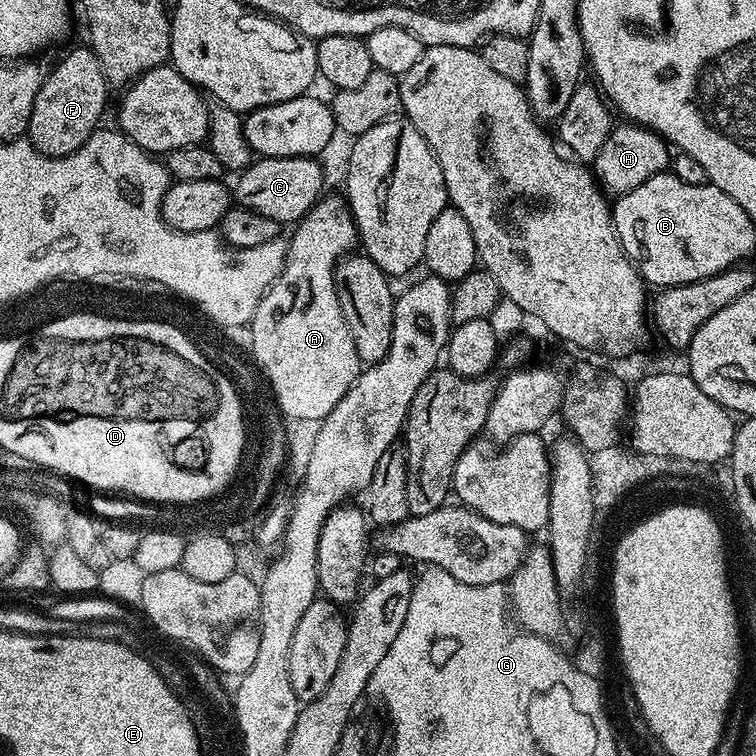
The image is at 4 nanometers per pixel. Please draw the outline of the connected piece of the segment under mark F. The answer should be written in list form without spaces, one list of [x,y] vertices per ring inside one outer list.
[[[91,47],[72,48],[45,75],[42,86],[38,90],[38,98],[34,98],[34,110],[30,110],[30,122],[26,139],[42,154],[47,156],[69,156],[74,154],[101,127],[100,119],[104,116],[104,107],[108,104],[110,85],[104,77],[102,62],[92,53]]]

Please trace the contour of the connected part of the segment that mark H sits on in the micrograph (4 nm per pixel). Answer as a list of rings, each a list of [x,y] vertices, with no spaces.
[[[620,122],[613,127],[606,142],[602,142],[602,150],[598,150],[594,161],[594,175],[605,193],[619,198],[665,171],[670,164],[668,151],[670,145],[659,132],[643,128],[640,124]]]

